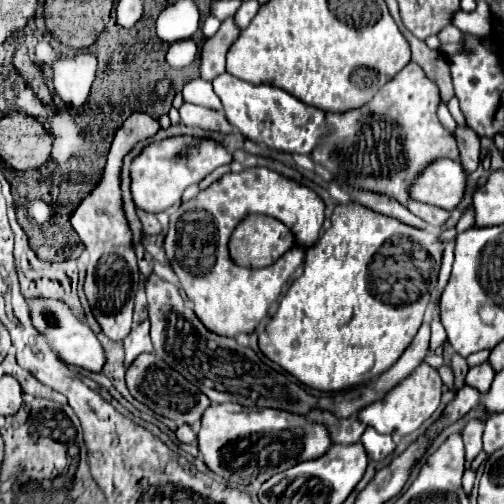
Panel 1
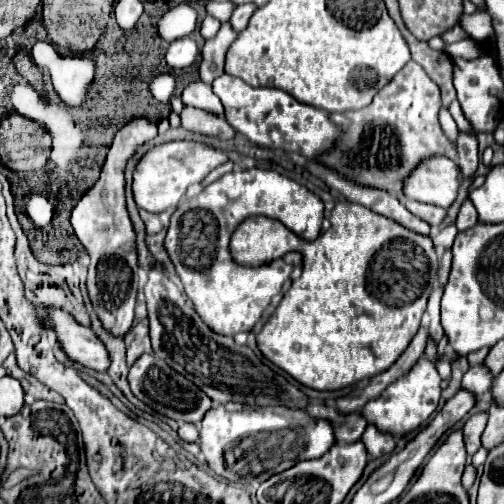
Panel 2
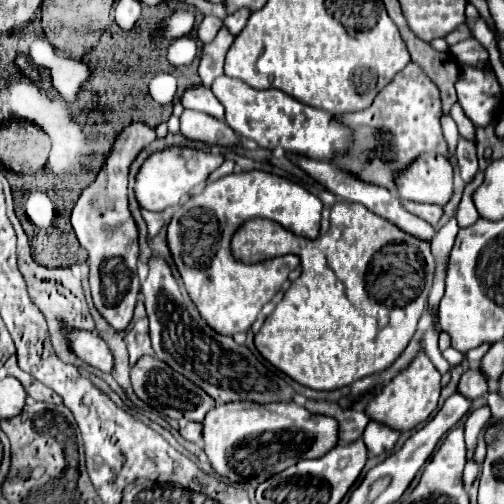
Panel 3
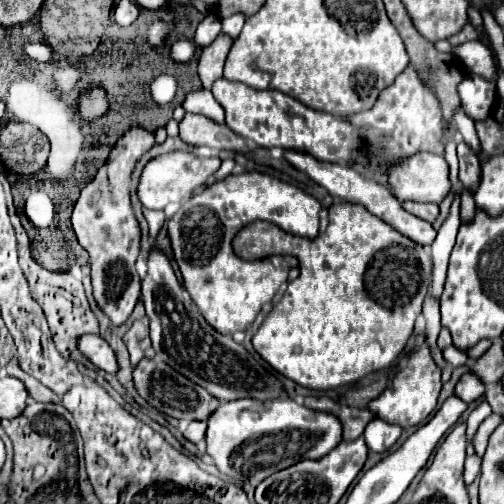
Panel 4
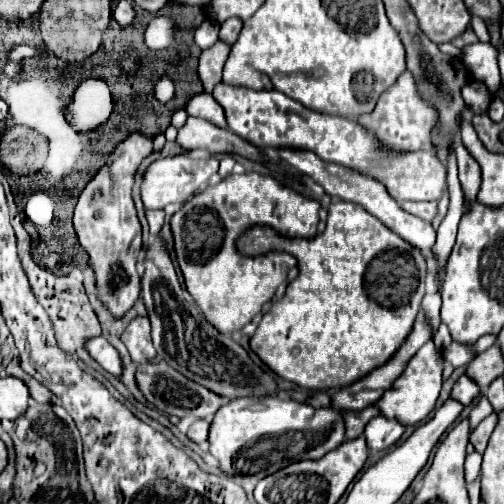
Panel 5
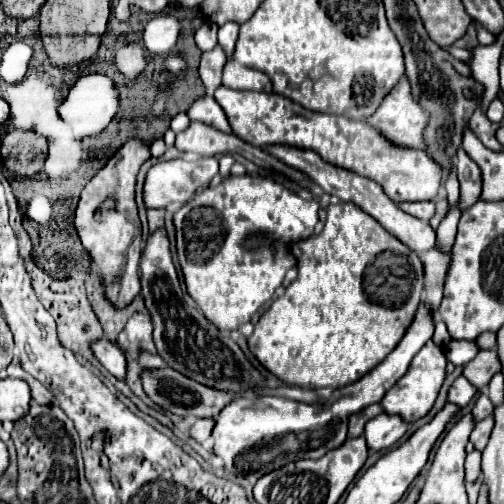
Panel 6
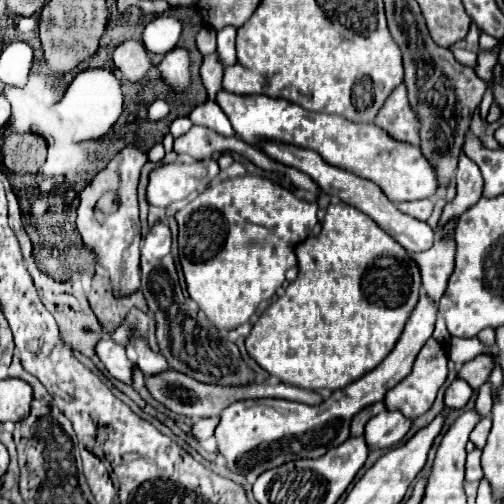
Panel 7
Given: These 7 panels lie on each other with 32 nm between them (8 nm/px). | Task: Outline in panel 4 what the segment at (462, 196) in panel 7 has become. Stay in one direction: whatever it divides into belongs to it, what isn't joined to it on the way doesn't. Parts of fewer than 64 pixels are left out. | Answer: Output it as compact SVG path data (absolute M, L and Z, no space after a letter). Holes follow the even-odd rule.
M458 142L458 160L460 160L460 180L464 186L476 190L480 182L480 162L468 144Z

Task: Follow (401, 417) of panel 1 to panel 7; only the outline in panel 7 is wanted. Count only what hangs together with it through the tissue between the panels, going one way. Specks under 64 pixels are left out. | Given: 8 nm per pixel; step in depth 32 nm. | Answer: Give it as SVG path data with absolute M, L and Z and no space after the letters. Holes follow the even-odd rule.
M430 338L424 348L420 350L420 354L416 356L414 360L414 366L412 366L412 372L400 380L400 384L396 384L396 388L390 388L384 396L384 404L386 404L386 410L398 410L398 412L404 412L404 416L416 420L418 416L422 416L424 412L430 410L430 406L434 404L436 400L436 394L440 390L440 386L444 384L446 376L448 376L448 356L446 356L446 350L442 348L440 342L436 342L434 338Z

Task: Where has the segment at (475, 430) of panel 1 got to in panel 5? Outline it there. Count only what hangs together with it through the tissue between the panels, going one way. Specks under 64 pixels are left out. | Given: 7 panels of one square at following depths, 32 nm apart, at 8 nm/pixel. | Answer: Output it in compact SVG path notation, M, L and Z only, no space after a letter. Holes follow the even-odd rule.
M480 396L480 398L478 398L478 404L472 408L470 418L468 418L468 422L470 422L470 432L474 432L474 428L476 428L488 414L492 414L492 406L490 406L490 402L488 402L486 396Z

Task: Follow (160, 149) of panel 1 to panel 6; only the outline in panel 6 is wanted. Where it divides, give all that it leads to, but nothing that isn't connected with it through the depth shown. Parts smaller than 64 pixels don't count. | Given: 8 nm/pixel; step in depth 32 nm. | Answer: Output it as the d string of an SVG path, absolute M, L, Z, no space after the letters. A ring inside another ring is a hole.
M160 160L156 162L144 182L144 204L166 208L170 202L188 200L200 186L208 184L218 174L218 160Z

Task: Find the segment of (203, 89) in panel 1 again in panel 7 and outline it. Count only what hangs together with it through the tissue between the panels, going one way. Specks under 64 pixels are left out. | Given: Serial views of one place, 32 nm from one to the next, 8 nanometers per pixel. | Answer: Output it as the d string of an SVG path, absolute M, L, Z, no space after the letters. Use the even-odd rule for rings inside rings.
M206 100L206 102L202 102L202 104L196 104L196 106L192 108L192 112L188 114L188 118L190 118L194 124L206 126L206 128L210 128L210 130L216 130L216 132L222 134L222 136L234 136L230 122L226 120L224 112L220 110L220 106L218 106L214 100Z

